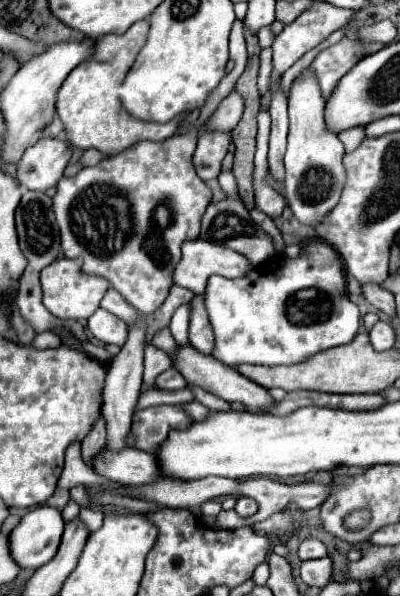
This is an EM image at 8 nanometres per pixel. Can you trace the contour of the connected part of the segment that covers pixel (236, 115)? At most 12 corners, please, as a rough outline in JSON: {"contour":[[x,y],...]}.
{"contour":[[230,92],[204,124],[204,130],[234,130],[244,98]]}

